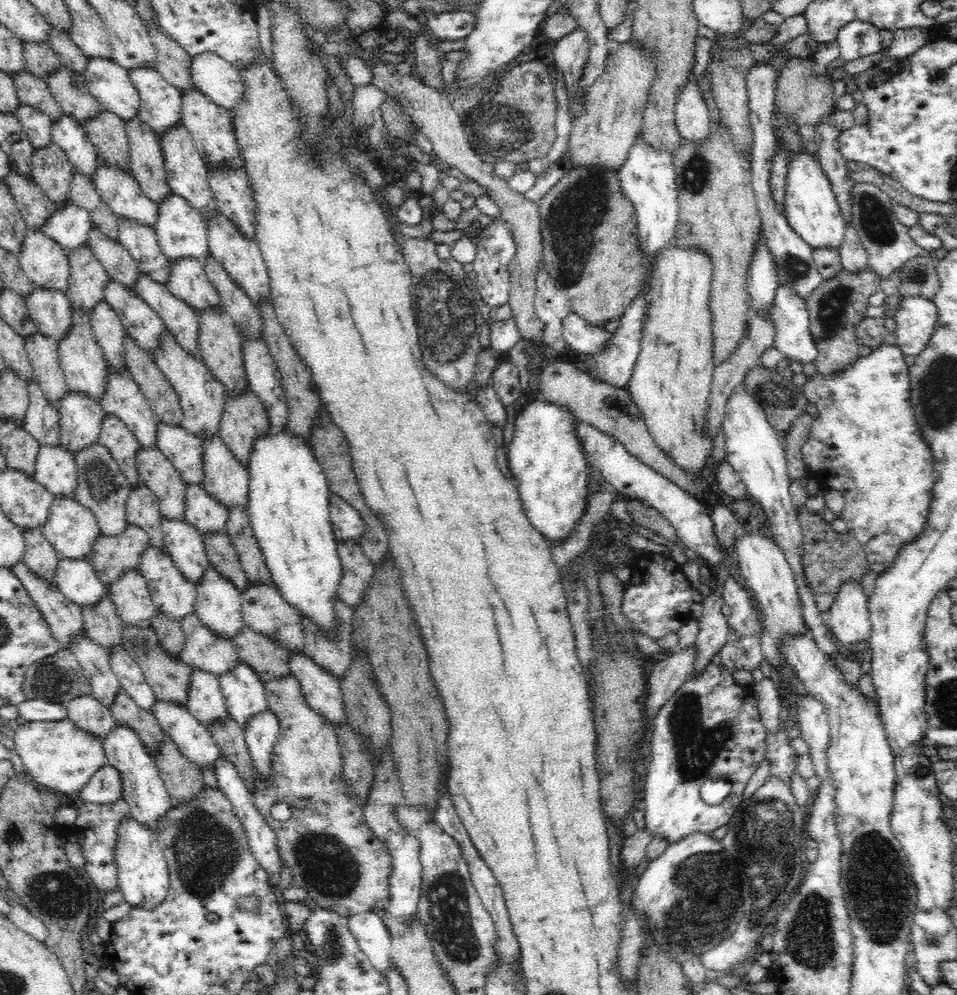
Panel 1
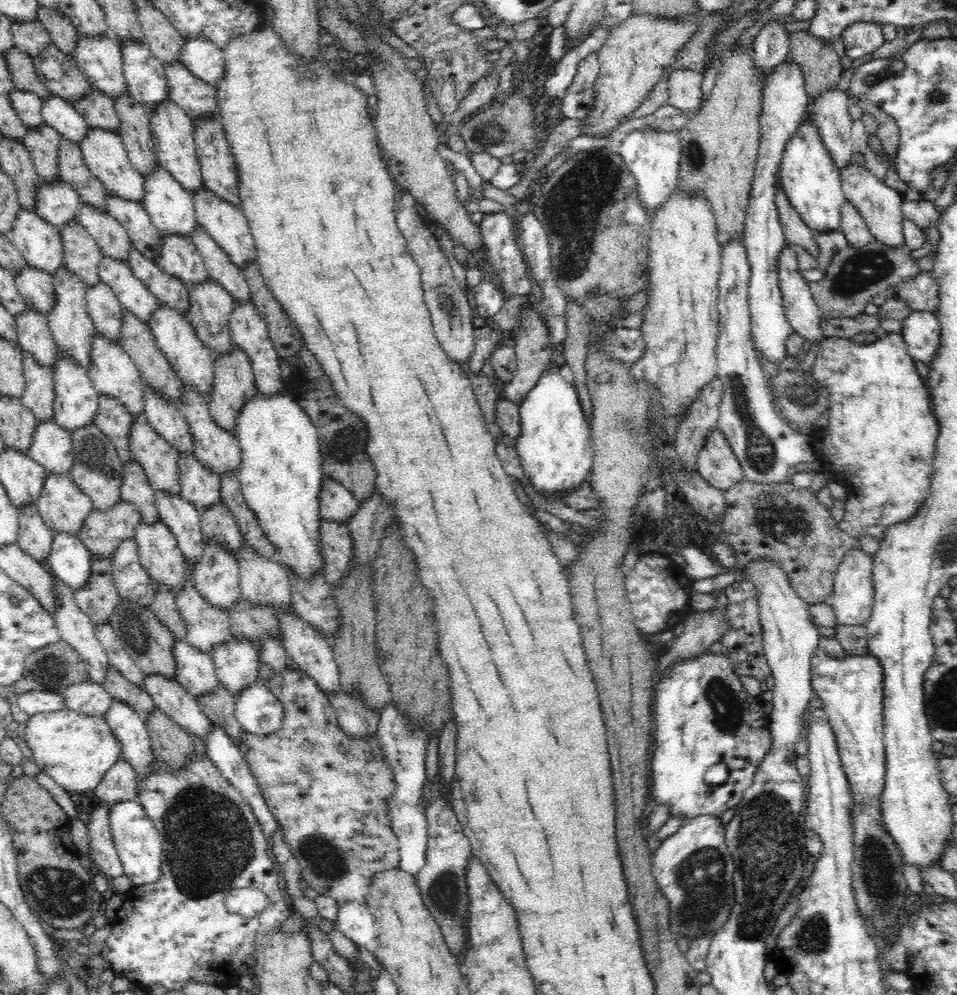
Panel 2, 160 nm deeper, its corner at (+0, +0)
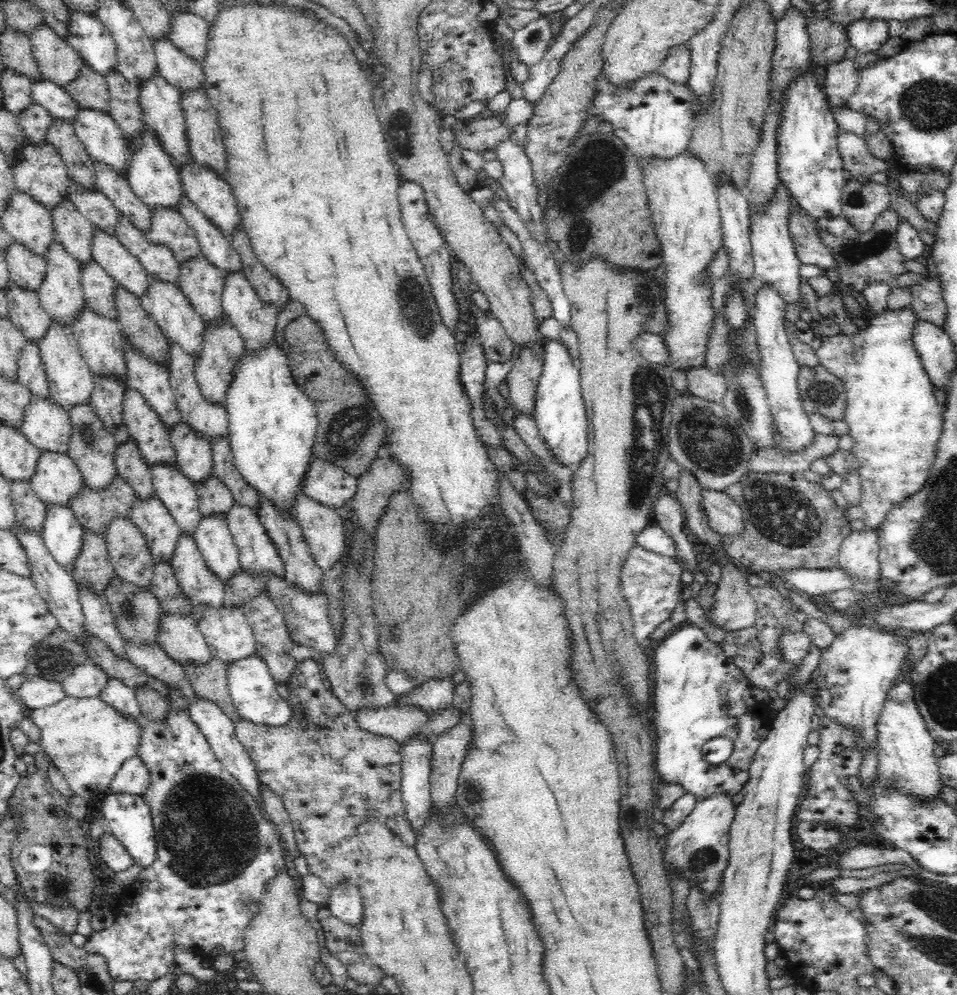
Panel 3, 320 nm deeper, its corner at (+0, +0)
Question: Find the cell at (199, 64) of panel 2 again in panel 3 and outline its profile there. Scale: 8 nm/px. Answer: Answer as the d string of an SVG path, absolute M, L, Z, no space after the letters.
M188 11L171 14L169 40L199 64L208 54L208 33L208 22L198 14Z

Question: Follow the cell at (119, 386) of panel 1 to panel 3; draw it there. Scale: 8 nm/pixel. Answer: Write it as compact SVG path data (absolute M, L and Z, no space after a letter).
M87 304L73 320L71 330L78 340L80 354L92 374L120 377L127 386L127 368L123 357L121 325L99 317Z

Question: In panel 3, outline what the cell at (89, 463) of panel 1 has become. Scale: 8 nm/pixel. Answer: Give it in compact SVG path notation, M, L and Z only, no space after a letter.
M89 403L74 406L69 412L69 417L72 423L72 434L67 453L76 461L76 467L80 469L88 489L92 491L105 489L118 475L115 467L115 450L119 444Z

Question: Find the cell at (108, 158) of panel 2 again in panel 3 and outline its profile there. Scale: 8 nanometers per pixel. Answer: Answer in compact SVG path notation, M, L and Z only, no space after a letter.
M79 108L73 126L93 161L102 162L127 176L130 155L124 131L109 114Z

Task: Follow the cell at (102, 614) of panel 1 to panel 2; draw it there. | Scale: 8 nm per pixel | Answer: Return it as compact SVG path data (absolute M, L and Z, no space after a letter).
M92 558L92 574L88 586L75 592L75 602L86 613L94 626L109 622L109 616L120 602L117 587L112 574L111 560Z

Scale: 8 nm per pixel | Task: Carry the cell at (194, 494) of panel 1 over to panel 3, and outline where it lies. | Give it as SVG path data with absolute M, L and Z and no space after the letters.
M183 421L175 424L169 433L178 469L194 484L206 480L214 468L210 442Z

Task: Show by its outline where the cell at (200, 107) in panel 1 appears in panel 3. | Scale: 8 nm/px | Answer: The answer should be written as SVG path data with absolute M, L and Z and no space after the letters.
M169 38L154 40L158 74L181 92L205 90L201 64L179 50Z

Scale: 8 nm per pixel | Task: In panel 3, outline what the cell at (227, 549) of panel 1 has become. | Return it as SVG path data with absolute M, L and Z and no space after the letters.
M212 473L206 480L195 484L195 487L199 498L199 509L203 515L220 513L227 516L234 503L234 497L220 478Z

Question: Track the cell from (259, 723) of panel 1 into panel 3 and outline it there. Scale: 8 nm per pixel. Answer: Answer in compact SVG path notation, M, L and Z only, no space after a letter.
M258 654L227 666L227 679L232 702L244 720L271 727L284 726L290 722L292 709L287 700L278 698L276 682L270 675L266 661L263 661Z

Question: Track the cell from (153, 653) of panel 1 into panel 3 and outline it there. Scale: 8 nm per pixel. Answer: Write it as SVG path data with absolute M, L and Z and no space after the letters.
M114 575L110 580L110 584L106 586L105 596L115 618L116 628L125 641L138 643L138 645L158 643L159 622L163 610L158 598L154 596L149 588L129 584L121 580L118 575Z

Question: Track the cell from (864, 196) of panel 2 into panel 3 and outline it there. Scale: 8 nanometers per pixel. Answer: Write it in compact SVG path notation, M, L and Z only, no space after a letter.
M841 130L837 136L837 149L842 157L847 181L856 180L861 183L862 187L872 184L873 174L890 170L885 160L876 158L870 152L865 136Z

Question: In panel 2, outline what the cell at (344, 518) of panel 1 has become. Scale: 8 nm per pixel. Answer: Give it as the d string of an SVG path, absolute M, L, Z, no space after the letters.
M326 474L323 475L319 490L319 512L323 518L346 524L358 507L358 501L351 490L333 481Z

